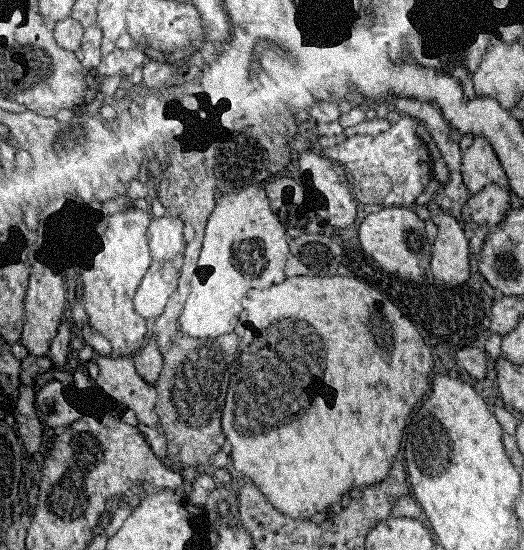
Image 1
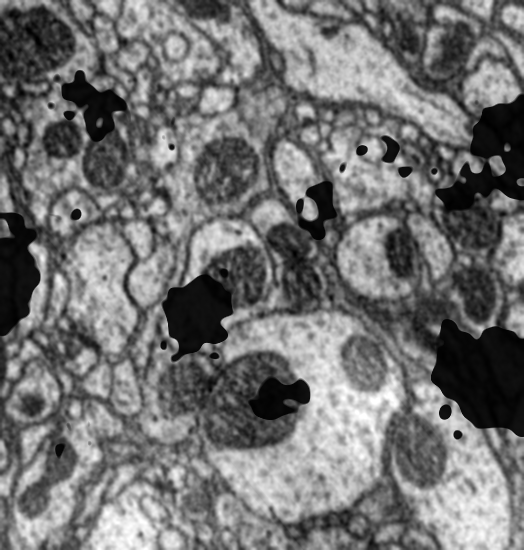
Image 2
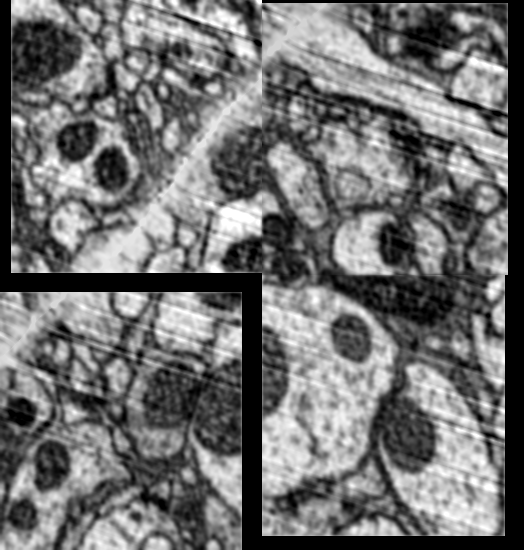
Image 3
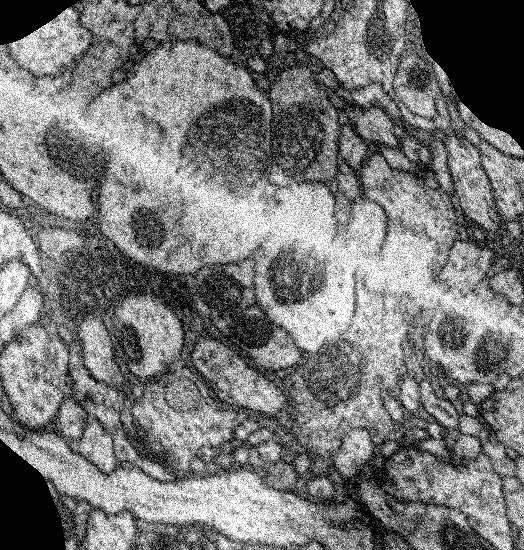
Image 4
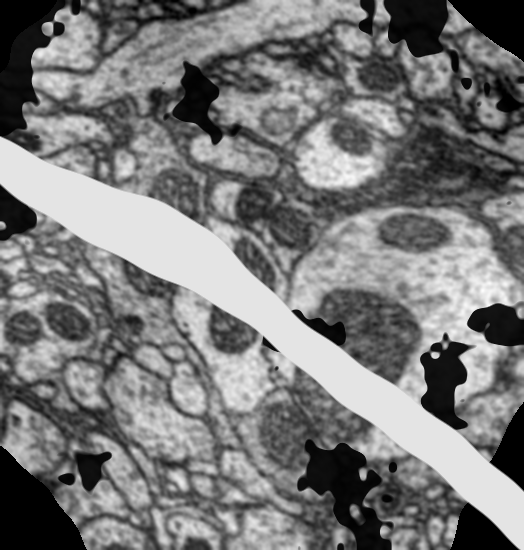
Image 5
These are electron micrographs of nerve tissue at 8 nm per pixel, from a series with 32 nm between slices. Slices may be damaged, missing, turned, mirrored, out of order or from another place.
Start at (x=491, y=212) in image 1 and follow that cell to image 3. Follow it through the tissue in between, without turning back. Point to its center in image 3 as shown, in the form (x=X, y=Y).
(x=486, y=198)

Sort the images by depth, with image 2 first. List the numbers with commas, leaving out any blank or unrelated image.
2, 5, 3, 4, 1

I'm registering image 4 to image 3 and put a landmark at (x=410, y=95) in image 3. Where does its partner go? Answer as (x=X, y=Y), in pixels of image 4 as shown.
(x=163, y=498)

